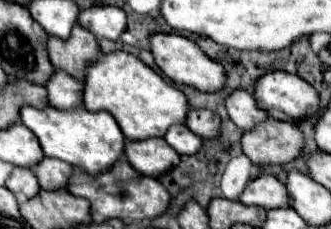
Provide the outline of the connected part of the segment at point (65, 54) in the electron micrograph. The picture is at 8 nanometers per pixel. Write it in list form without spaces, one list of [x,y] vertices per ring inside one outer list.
[[[76,25],[74,33],[66,41],[48,37],[48,55],[56,69],[62,69],[74,79],[84,81],[88,63],[96,61],[96,57],[100,57],[102,51],[96,37],[80,25]]]

